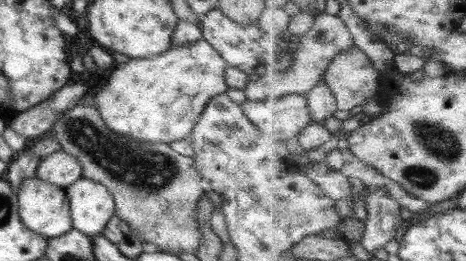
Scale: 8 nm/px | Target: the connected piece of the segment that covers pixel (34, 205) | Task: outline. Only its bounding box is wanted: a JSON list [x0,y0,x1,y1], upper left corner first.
[16,177,70,240]

